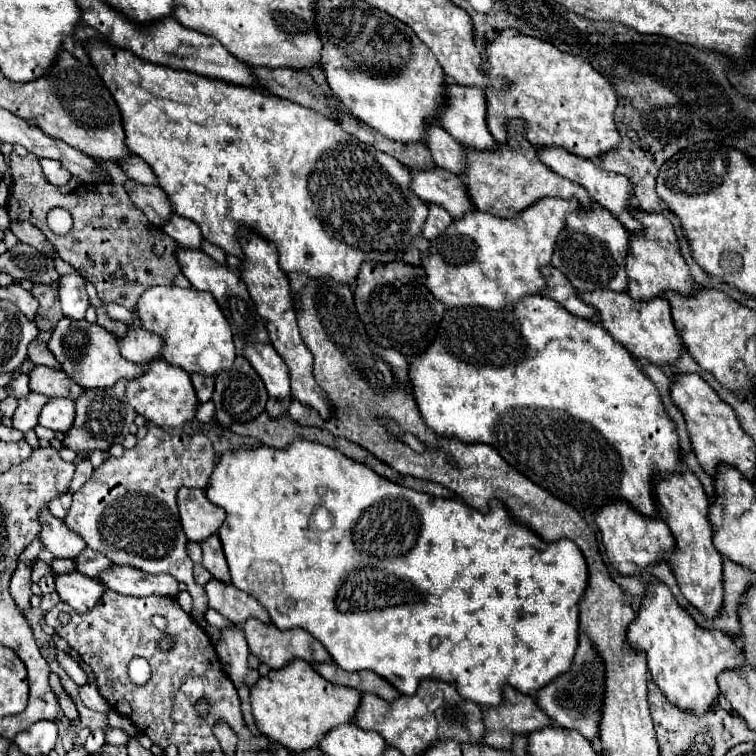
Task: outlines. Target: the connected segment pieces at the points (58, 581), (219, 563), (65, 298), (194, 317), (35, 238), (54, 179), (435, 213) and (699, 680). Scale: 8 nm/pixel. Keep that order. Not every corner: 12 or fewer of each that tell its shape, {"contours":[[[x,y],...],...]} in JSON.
{"contours":[[[79,572],[55,576],[55,592],[77,612],[99,602],[105,586]],[[213,534],[201,542],[203,566],[221,582],[231,582],[229,566]],[[79,272],[59,278],[63,314],[85,318],[89,300]],[[153,286],[137,316],[161,358],[217,376],[235,360],[211,294]],[[11,222],[19,242],[55,256],[55,248],[31,222]],[[39,158],[43,176],[65,186],[69,170],[51,158]],[[429,202],[423,224],[427,240],[451,226],[453,218],[443,206]],[[649,582],[629,644],[667,700],[705,714],[737,638],[697,626]]]}

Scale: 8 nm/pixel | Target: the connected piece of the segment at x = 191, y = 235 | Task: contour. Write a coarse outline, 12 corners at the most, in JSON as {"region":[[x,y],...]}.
{"region":[[171,214],[165,234],[185,248],[199,248],[203,236],[191,220]]}

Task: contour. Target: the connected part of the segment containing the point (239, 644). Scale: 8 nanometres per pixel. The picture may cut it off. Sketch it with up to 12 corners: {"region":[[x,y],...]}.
{"region":[[241,626],[223,628],[215,650],[235,686],[251,686],[259,672],[247,666]]}

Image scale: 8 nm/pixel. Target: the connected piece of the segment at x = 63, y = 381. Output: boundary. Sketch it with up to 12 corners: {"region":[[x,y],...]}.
{"region":[[35,366],[31,392],[79,398],[83,388],[63,370]]}

